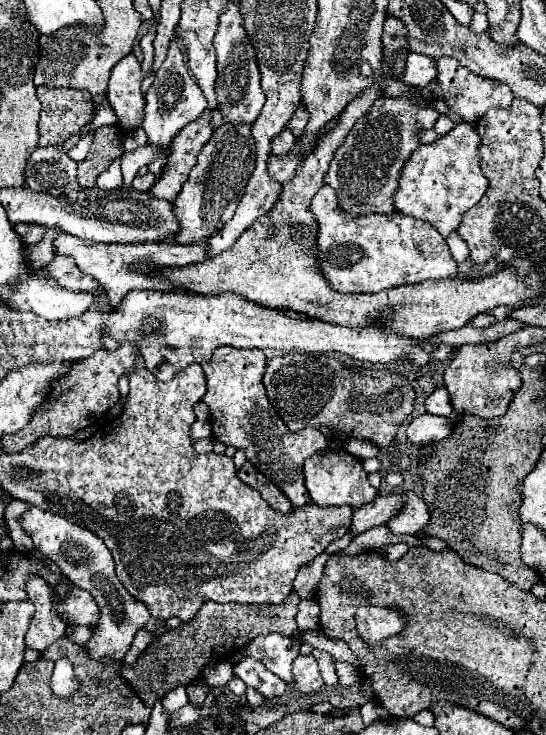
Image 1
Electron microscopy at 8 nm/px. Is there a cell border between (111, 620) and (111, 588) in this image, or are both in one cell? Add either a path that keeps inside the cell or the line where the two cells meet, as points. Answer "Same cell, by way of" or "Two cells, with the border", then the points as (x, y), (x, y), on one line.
Same cell, by way of (114, 605)

